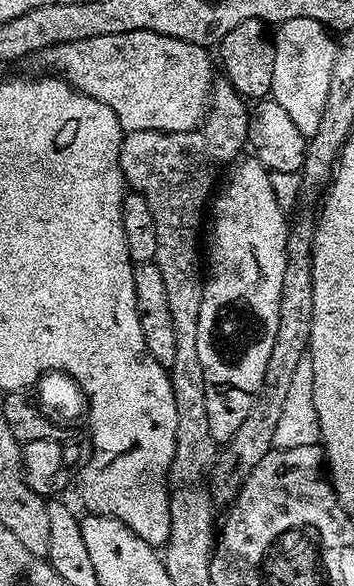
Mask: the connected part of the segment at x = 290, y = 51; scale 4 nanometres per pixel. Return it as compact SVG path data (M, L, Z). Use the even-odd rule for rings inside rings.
M293 18L281 23L273 31L274 39L274 63L272 64L272 88L270 94L273 101L288 112L288 117L296 123L296 128L304 135L315 134L320 128L320 120L324 116L324 106L328 104L328 88L332 81L332 64L336 60L338 51L335 39L331 31L322 23L311 18Z

